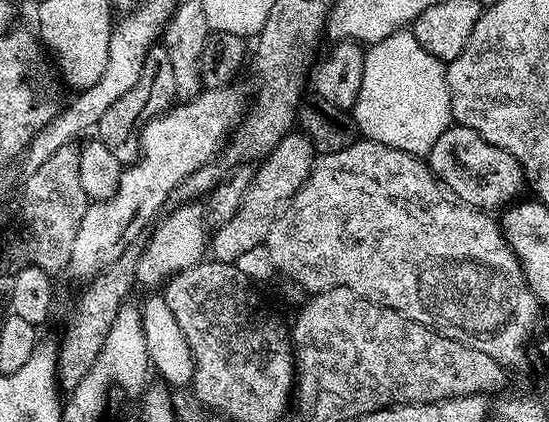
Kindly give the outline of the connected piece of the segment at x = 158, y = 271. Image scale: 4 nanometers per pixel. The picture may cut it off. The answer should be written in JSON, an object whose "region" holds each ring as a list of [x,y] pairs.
{"region":[[[189,202],[173,207],[171,210],[173,212],[168,217],[165,215],[151,229],[152,237],[143,245],[136,276],[139,285],[157,285],[159,287],[167,283],[170,277],[176,276],[182,270],[192,269],[194,265],[200,264],[205,259],[206,245],[210,240],[209,233],[207,231],[204,233],[204,226],[206,227],[205,205],[200,202]]]}

